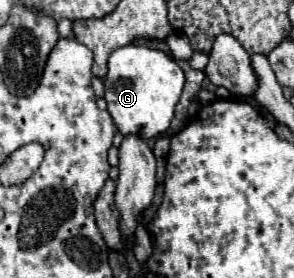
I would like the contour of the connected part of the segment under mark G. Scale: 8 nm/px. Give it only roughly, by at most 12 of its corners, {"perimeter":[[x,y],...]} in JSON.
{"perimeter":[[111,53],[103,79],[121,135],[167,131],[185,85],[169,55]]}

